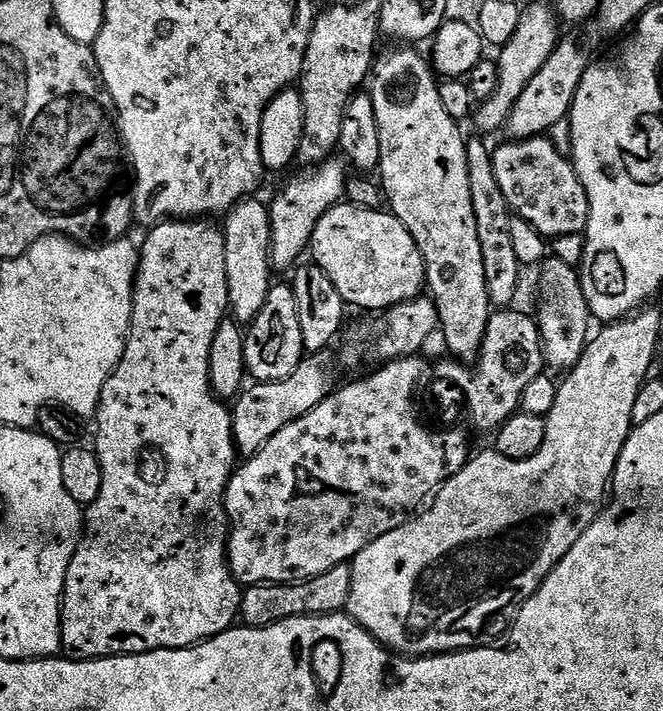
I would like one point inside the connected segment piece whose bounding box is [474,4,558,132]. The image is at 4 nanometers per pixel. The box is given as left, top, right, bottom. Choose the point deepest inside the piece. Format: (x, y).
(533, 43)

